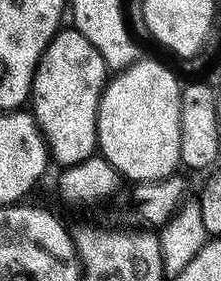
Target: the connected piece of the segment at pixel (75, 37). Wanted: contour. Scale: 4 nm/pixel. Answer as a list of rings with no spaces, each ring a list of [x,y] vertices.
[[[65,28],[53,37],[43,60],[37,65],[37,74],[33,78],[31,113],[37,119],[38,126],[43,128],[52,161],[56,165],[58,162],[61,168],[84,167],[90,161],[88,158],[98,153],[97,118],[100,115],[101,97],[107,85],[105,61],[106,55],[99,53],[97,46],[91,44],[91,40],[80,29]]]

